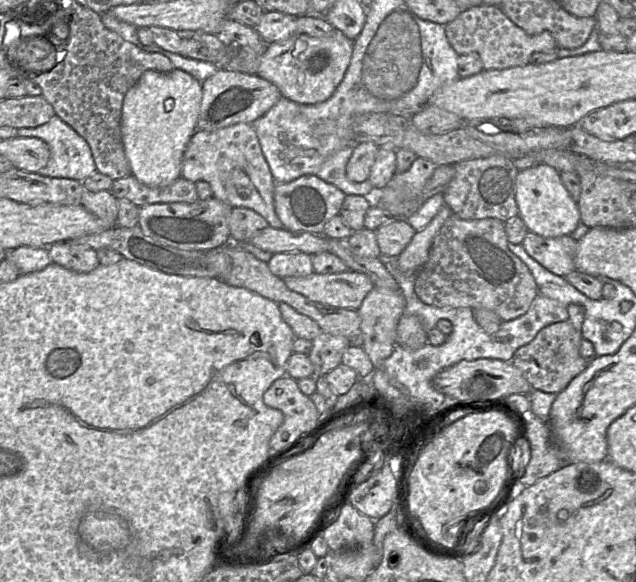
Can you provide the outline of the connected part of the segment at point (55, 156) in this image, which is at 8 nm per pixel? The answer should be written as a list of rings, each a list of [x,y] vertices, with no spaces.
[[[57,114],[47,123],[38,127],[18,129],[17,136],[39,138],[49,146],[50,158],[48,163],[37,172],[42,176],[73,179],[81,182],[97,171],[89,144]]]

